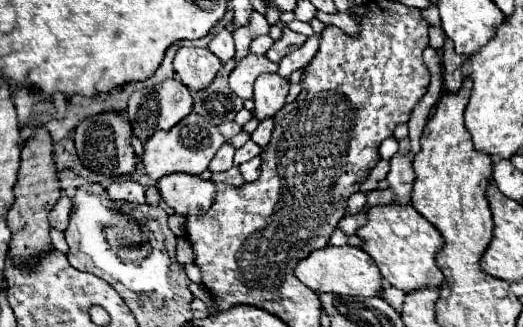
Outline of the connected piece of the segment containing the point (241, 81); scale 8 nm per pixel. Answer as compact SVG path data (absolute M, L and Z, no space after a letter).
M248 54L244 60L240 60L236 64L236 68L230 74L228 82L230 82L230 88L242 100L248 100L248 98L252 98L252 86L256 82L256 78L260 74L274 74L274 72L278 72L278 64L270 62L266 56Z

